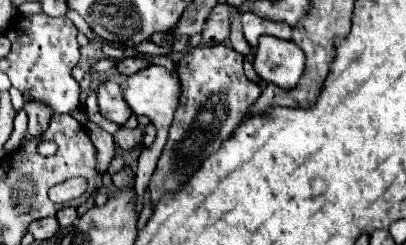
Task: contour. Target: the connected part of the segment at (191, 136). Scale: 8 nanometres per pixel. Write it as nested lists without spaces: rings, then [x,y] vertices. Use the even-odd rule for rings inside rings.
[[[227,45],[193,47],[177,63],[177,75],[181,81],[179,107],[157,169],[149,181],[149,195],[177,193],[193,177],[193,165],[197,171],[209,155],[221,149],[221,143],[233,135],[261,95],[261,87],[243,73],[243,55]]]

